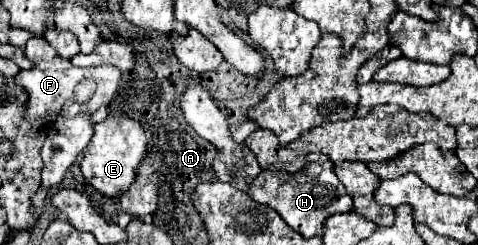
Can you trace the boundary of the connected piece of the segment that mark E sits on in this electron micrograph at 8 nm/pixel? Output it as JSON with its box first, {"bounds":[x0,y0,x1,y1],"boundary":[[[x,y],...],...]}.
{"bounds":[80,116,146,198],"boundary":[[[108,116],[104,122],[94,126],[94,136],[90,146],[80,160],[82,174],[88,184],[92,184],[102,196],[116,198],[130,188],[136,178],[136,170],[146,154],[146,134],[144,128],[126,116]]]}

